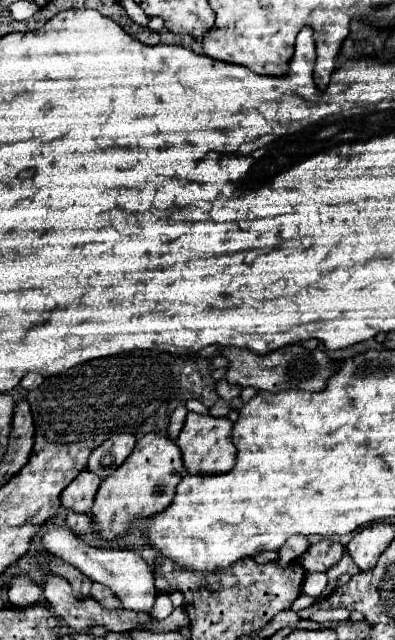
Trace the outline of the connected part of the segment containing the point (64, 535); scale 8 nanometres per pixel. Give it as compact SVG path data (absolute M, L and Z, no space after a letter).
M49 527L41 539L43 539L43 547L51 555L57 555L65 563L75 565L81 573L85 573L93 581L107 585L119 597L119 601L123 603L125 609L143 611L143 613L151 611L155 597L157 597L155 577L153 577L153 569L147 565L147 561L139 553L135 553L131 549L95 549L95 547L89 547L83 543L81 537L73 535L67 527Z

